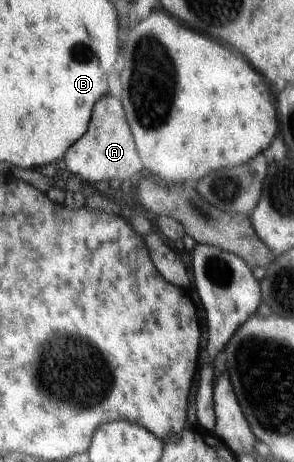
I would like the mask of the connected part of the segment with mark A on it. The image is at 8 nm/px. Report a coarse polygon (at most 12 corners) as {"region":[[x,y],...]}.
{"region":[[109,95],[65,160],[90,188],[146,167],[128,111]]}

